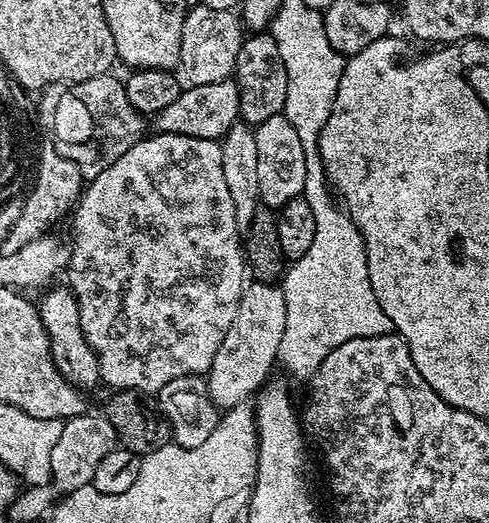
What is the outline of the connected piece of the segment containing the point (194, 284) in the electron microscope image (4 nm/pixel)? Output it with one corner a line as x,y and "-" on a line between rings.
149,134
139,141
115,166
107,166
103,174
84,185
79,203
72,213
73,240
67,269
68,287
79,302
79,322
91,350
97,356
97,370
102,385
110,384
110,389
126,392
156,394
167,382
184,376
201,376
208,373
211,362
235,322
235,310
239,310
241,292
247,283
246,249
243,247
243,229
237,225
235,202
227,191
227,181
223,178
223,154
218,141
191,138
183,134

